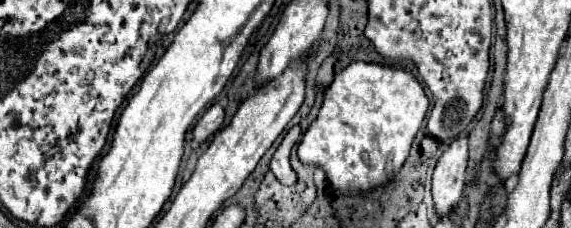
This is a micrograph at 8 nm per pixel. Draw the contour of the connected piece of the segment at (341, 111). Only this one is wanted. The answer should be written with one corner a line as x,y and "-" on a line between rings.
353,61
333,79
329,89
325,91
319,115
303,135
297,157
303,165
321,167
327,175
329,187
339,195
369,193
375,187
387,185
401,171
405,159
409,157
411,143
425,121
427,107
429,99
421,83
411,73
377,63

